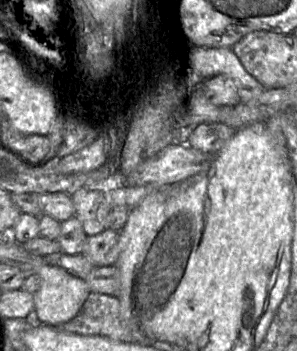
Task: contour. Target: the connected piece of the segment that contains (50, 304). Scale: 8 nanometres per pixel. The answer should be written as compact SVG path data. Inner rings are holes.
M32 266L32 273L38 274L41 285L34 293L35 311L41 325L60 326L72 320L81 310L84 302L91 293L87 283L63 269L52 266Z

